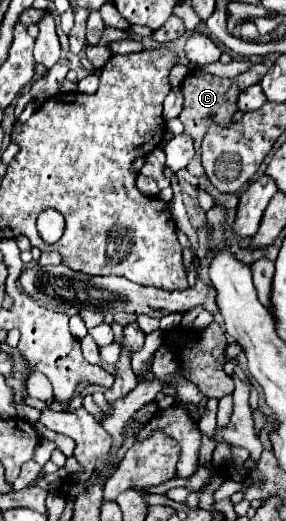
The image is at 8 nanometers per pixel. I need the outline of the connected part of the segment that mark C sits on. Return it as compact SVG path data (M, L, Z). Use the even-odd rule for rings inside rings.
M254 65L250 71L234 77L234 79L220 79L216 75L210 75L210 73L202 73L202 71L194 71L190 73L184 81L182 81L182 87L184 87L184 111L180 115L180 121L184 123L186 127L186 133L193 139L194 147L196 147L196 155L194 159L188 163L188 171L190 175L194 177L202 177L204 175L204 167L200 163L200 143L202 143L202 137L206 133L206 129L210 125L222 125L222 127L230 126L230 117L236 113L236 97L250 85L258 83L262 79L262 75L268 71L266 65Z

